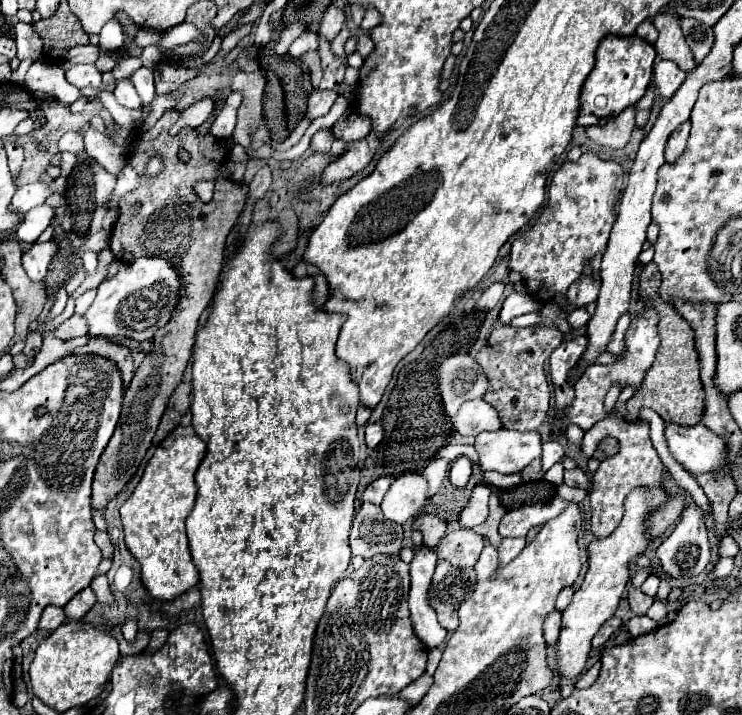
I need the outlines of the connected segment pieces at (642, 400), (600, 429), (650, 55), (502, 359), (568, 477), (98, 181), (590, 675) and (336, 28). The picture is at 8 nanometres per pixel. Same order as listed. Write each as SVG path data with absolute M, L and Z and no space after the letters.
M654 262L646 264L640 272L640 302L652 304L652 308L658 314L658 334L660 334L660 348L656 354L654 364L646 372L646 378L640 386L640 390L634 392L634 396L626 402L628 416L626 420L636 420L636 414L640 408L652 408L658 412L664 422L676 422L680 426L694 426L702 418L702 404L704 404L704 390L700 382L700 366L698 366L698 354L694 348L694 334L690 324L674 310L672 304L658 300L658 286L660 286L660 274L658 266Z
M610 414L606 420L600 420L594 428L590 428L580 444L580 452L590 458L592 452L596 450L596 444L604 438L604 436L614 436L620 442L620 450L618 454L602 460L600 468L594 474L594 486L590 492L590 506L592 506L592 518L590 518L590 526L594 536L608 536L620 522L622 518L622 502L624 498L638 486L658 486L662 482L662 472L664 472L664 464L660 460L660 456L656 454L652 442L650 442L650 434L648 434L648 424L646 422L626 422L622 418L616 418L614 414Z
M606 36L596 52L596 66L582 88L582 110L578 116L578 126L606 124L612 116L618 116L622 110L636 106L652 82L654 58L654 46L638 36Z
M498 326L492 330L486 346L482 346L482 350L476 354L476 362L482 366L490 380L484 400L500 412L504 428L530 432L538 430L546 422L546 414L550 408L550 386L544 374L544 360L548 360L560 344L562 334L558 328L552 326Z
M576 468L576 470L566 470L566 472L564 472L564 484L574 486L574 488L588 488L588 486L590 486L586 474L584 474L580 468Z
M96 160L90 162L90 168L94 174L94 202L96 202L96 206L104 206L110 192L116 186L116 176L110 174L106 168L102 168L102 164Z
M597 662L591 668L583 672L583 675L578 677L578 680L575 683L575 687L579 689L587 688L591 686L595 680L598 678L599 672L601 669L601 662Z
M334 2L328 4L328 8L322 14L318 34L322 34L328 42L332 42L334 36L342 30L342 26L344 26L344 12Z

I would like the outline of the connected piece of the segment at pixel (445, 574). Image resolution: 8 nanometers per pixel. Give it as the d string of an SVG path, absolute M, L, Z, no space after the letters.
M438 562L432 586L430 586L430 606L438 614L438 622L446 630L458 628L458 606L470 598L474 592L476 574L474 568L470 570L458 570L456 566L450 566L448 562Z

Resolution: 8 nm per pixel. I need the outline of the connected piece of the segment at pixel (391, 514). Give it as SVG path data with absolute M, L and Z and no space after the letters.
M418 472L398 476L388 488L380 508L384 516L396 524L406 524L428 502L428 482Z

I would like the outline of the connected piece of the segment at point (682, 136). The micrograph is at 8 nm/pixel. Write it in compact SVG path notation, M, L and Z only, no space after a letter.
M684 122L682 126L678 126L678 130L672 132L668 144L666 144L666 162L676 162L676 158L684 152L686 148L686 140L688 140L688 132L690 132L690 122Z

